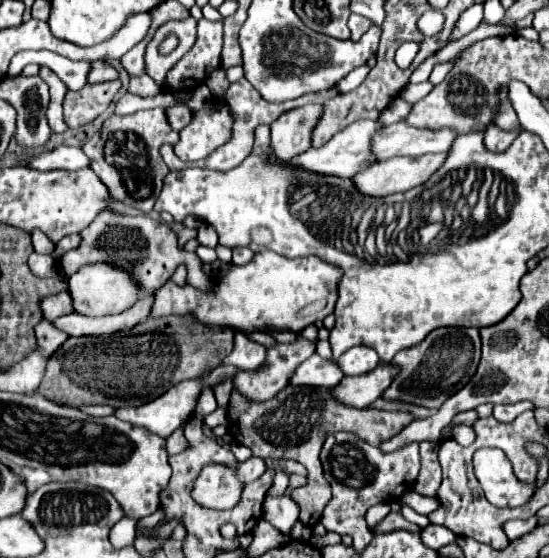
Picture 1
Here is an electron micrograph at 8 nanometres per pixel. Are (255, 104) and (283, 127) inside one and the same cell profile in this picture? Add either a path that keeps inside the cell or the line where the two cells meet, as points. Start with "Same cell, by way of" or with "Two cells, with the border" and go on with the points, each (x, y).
Two cells, with the border (271, 125), (282, 114), (294, 108), (299, 108), (309, 103), (323, 104)

